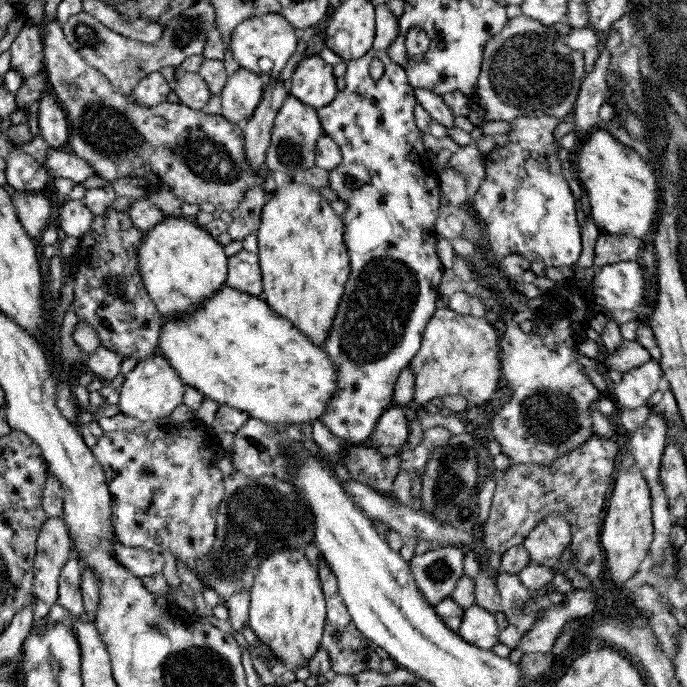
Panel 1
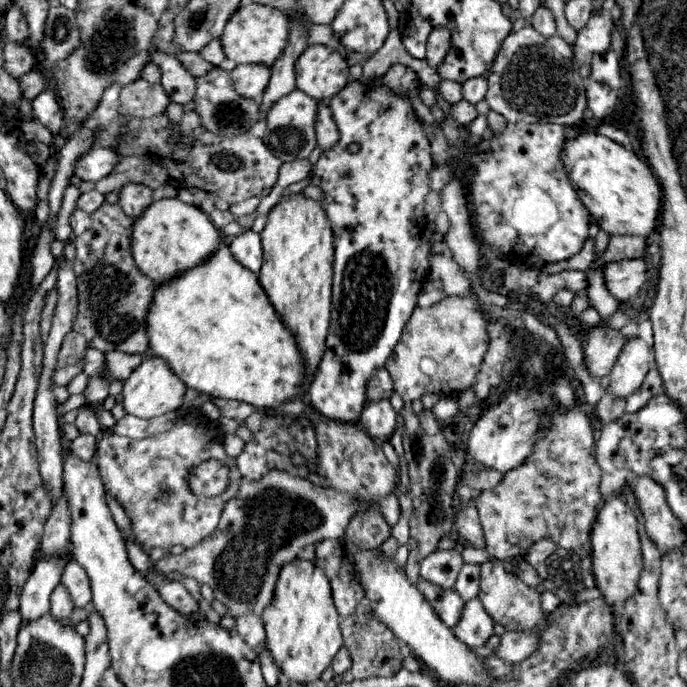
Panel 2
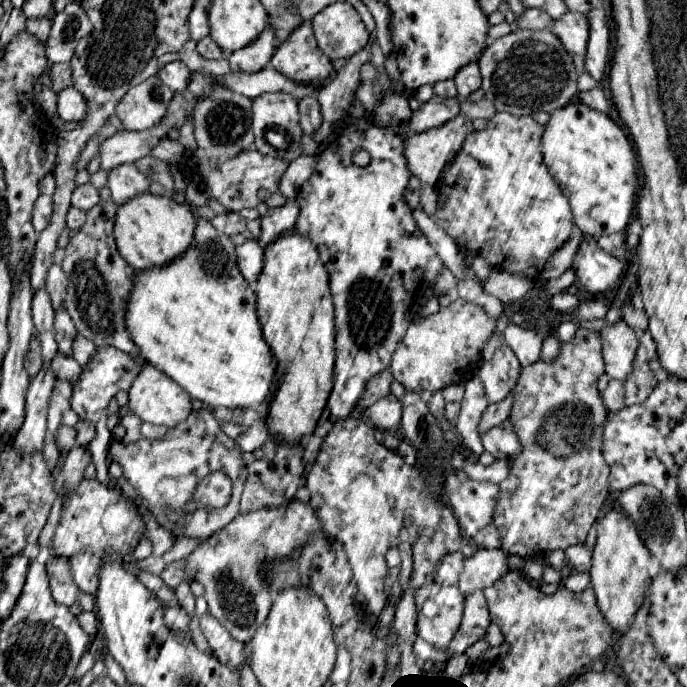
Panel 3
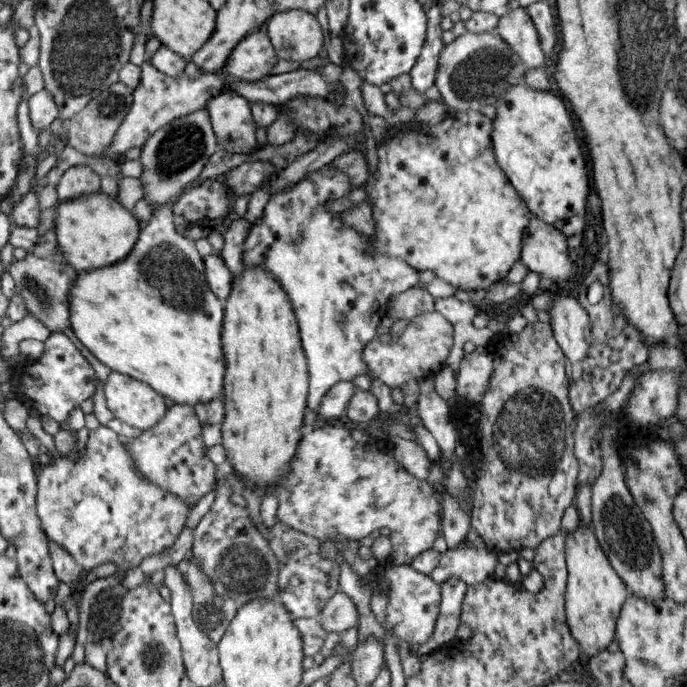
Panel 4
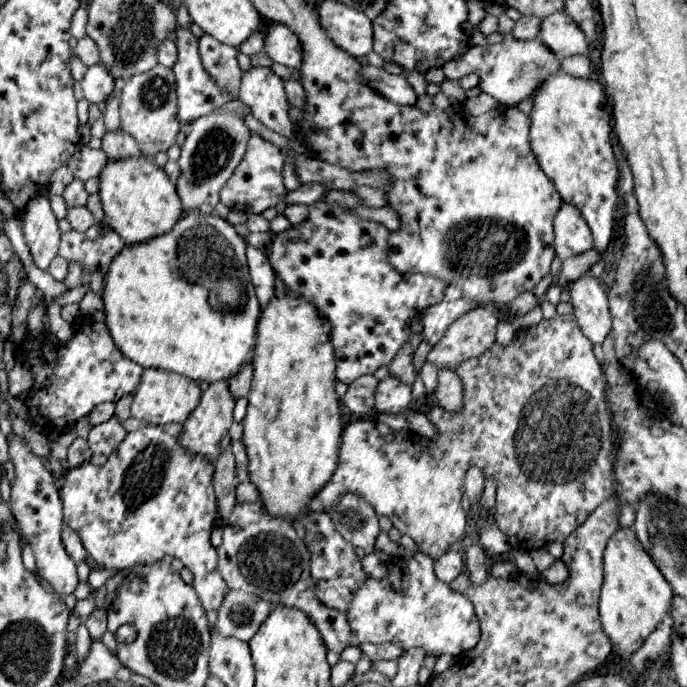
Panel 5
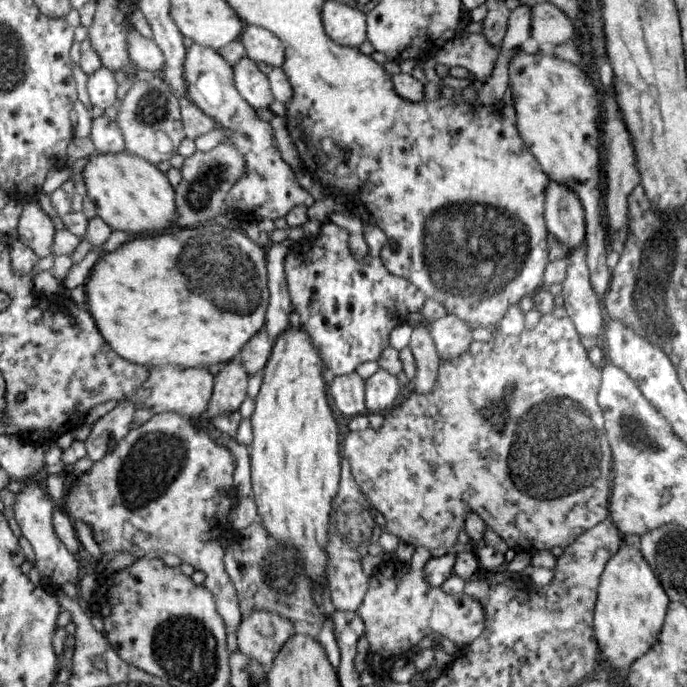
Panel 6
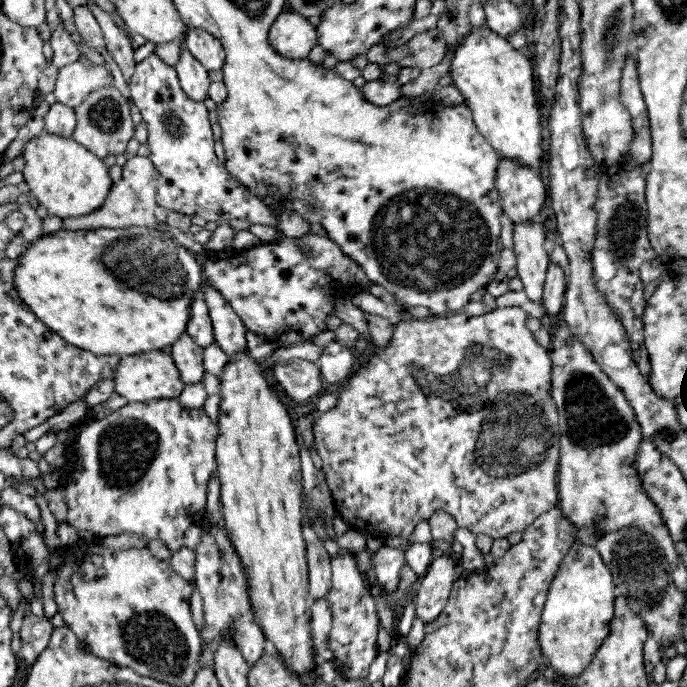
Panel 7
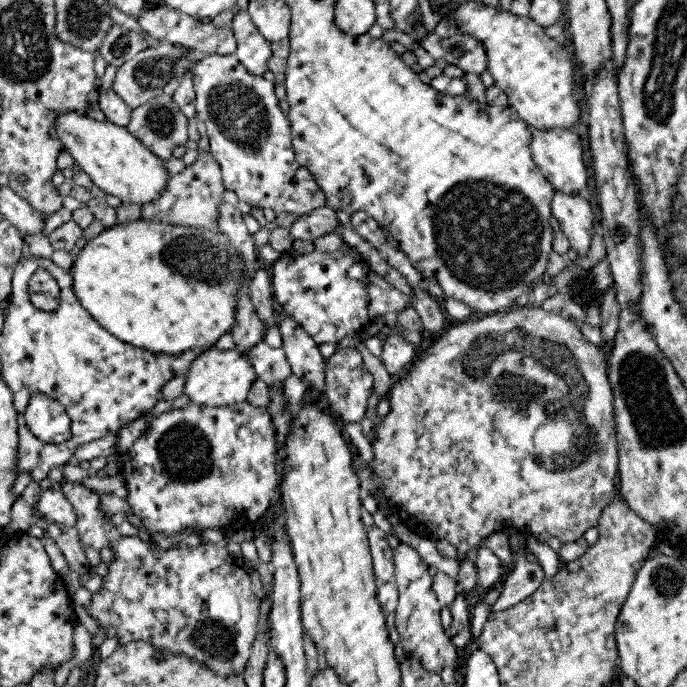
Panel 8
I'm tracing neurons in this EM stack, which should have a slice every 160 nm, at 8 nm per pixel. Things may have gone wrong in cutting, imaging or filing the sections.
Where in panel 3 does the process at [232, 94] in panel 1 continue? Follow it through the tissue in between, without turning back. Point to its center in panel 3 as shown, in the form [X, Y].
[256, 57]

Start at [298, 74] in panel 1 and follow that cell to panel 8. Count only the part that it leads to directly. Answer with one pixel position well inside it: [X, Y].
[270, 16]

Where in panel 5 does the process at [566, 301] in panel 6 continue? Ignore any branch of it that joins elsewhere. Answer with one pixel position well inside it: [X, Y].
[588, 300]

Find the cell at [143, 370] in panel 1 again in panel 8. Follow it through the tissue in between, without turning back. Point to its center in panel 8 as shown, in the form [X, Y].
[222, 377]

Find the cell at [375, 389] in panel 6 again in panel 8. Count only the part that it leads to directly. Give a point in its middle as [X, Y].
[397, 355]

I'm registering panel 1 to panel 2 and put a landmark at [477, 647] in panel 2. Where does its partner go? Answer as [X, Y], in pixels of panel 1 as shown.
[469, 649]

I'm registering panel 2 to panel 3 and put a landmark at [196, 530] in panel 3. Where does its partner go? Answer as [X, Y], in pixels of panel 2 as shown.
[200, 522]

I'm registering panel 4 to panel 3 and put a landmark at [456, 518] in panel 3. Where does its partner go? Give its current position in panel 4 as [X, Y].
[437, 510]

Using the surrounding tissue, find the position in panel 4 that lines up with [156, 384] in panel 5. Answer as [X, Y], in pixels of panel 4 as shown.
[126, 388]

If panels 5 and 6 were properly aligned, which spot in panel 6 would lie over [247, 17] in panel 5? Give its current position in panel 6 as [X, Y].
[241, 26]

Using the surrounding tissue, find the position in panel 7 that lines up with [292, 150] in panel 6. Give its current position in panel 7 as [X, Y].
[233, 157]

